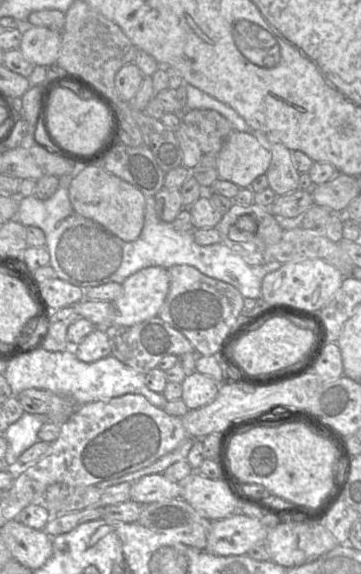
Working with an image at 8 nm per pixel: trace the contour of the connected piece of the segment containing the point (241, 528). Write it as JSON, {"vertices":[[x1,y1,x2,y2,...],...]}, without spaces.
{"vertices":[[239,512,211,521,204,551,220,556,247,555,256,545,265,543,269,529]]}

